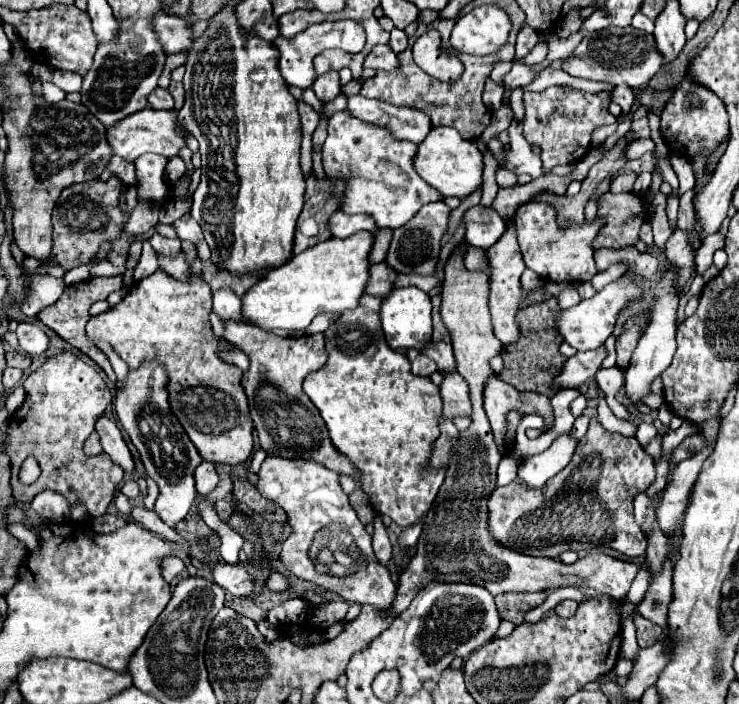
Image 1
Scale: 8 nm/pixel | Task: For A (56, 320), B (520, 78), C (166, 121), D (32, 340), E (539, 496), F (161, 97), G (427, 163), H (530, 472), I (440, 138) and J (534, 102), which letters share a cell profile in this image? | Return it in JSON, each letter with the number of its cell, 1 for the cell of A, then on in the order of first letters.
{"A":1,"B":2,"C":3,"D":4,"E":5,"F":6,"G":7,"H":8,"I":7,"J":9}

